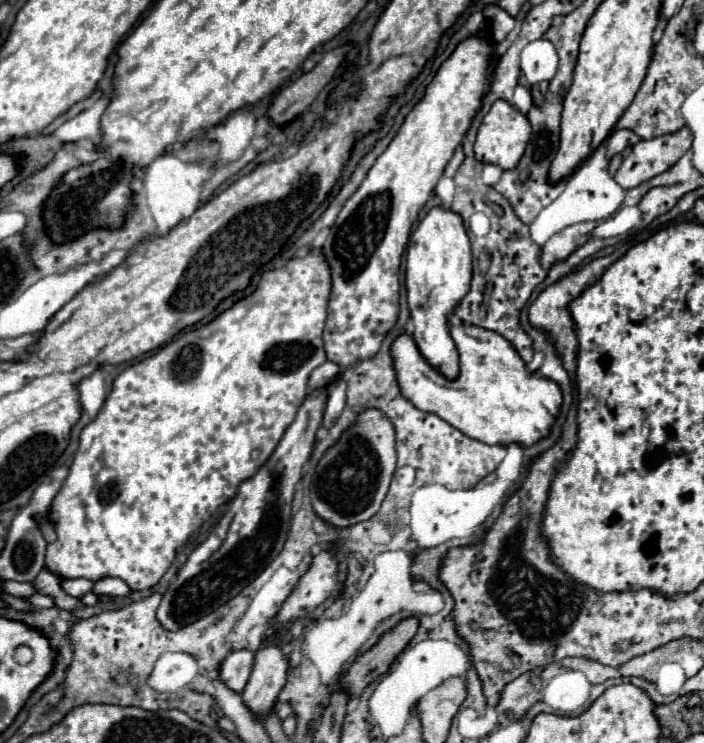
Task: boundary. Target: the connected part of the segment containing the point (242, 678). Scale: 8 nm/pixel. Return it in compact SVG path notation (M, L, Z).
M239 649L239 651L231 651L225 661L221 663L221 671L219 671L219 681L225 683L231 691L235 693L243 693L251 671L255 665L255 653L247 651L247 649Z

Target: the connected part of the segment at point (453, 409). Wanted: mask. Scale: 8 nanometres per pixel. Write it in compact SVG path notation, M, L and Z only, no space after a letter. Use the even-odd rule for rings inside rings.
M449 323L449 331L459 351L461 367L455 379L447 379L437 367L427 363L409 333L395 337L391 343L391 357L401 395L417 409L435 413L467 437L487 445L519 443L527 447L545 437L559 413L559 385L537 373L527 373L525 363L511 343L495 331L469 323L463 323L463 329Z

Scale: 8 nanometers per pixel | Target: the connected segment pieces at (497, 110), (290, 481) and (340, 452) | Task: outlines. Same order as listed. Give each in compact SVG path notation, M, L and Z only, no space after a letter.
M495 101L479 127L475 141L475 157L483 163L495 163L503 169L515 169L519 159L523 157L529 137L531 137L529 119L523 113L519 113L515 107L511 107L507 101Z
M327 387L307 393L293 423L287 427L271 457L251 479L241 483L237 497L229 503L229 511L223 515L219 525L189 555L177 581L165 591L157 609L157 619L165 629L177 631L179 627L219 609L243 587L247 587L281 553L291 527L295 485L301 481L303 465L311 457L315 433L323 423L325 405Z
M363 411L357 423L321 457L311 483L311 505L317 515L335 525L349 527L371 519L381 507L395 471L395 435L389 419L379 411Z

